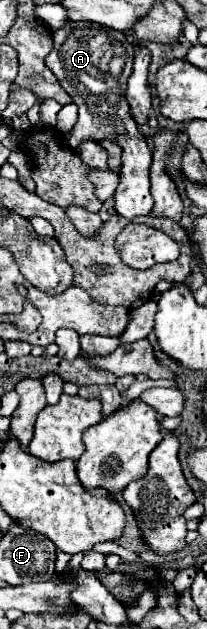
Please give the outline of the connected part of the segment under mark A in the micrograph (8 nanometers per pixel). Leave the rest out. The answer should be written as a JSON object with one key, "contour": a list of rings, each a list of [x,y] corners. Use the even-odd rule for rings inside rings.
{"contour":[[[68,22],[60,30],[52,32],[52,52],[46,58],[46,66],[54,72],[60,86],[72,96],[78,106],[78,122],[72,128],[74,134],[116,134],[114,142],[124,150],[120,168],[120,186],[114,192],[114,210],[124,218],[146,216],[152,212],[154,200],[150,196],[148,170],[152,164],[152,150],[148,140],[138,132],[136,122],[130,116],[124,90],[128,76],[132,74],[134,46],[122,32],[94,26],[90,22]]]}

